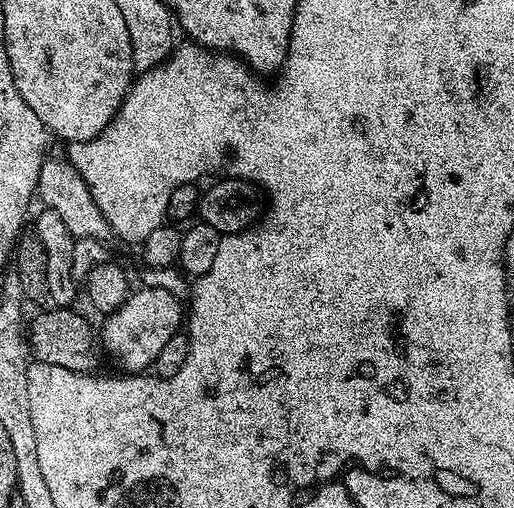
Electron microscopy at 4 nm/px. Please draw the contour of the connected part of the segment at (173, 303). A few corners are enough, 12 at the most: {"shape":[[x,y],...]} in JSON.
{"shape":[[133,291],[102,328],[128,374],[156,363],[181,331],[181,297]]}

